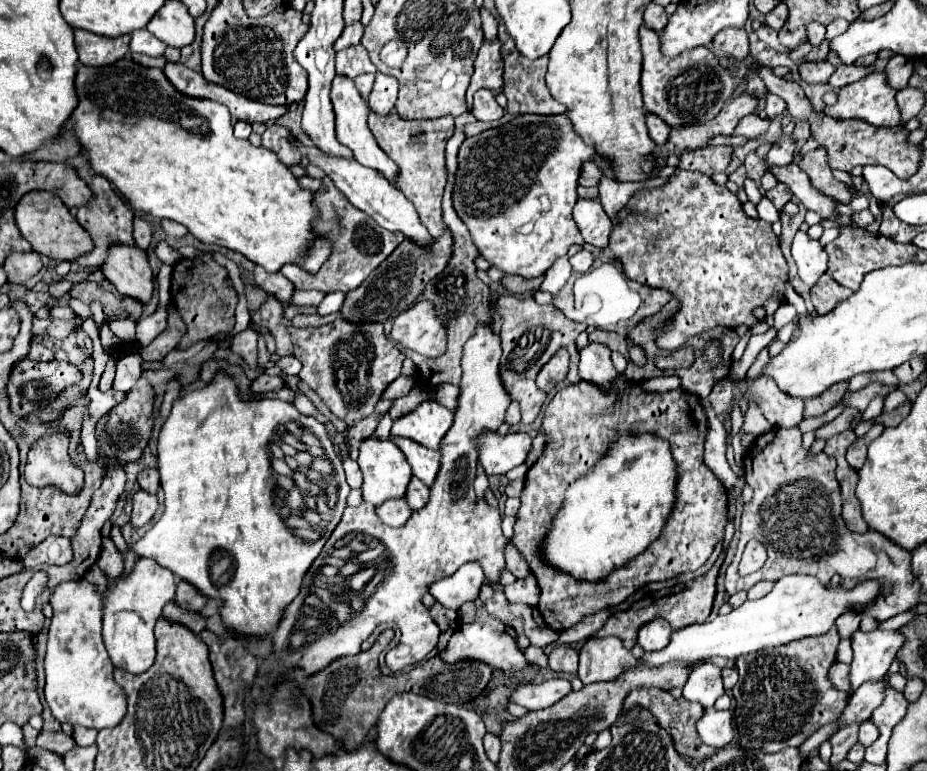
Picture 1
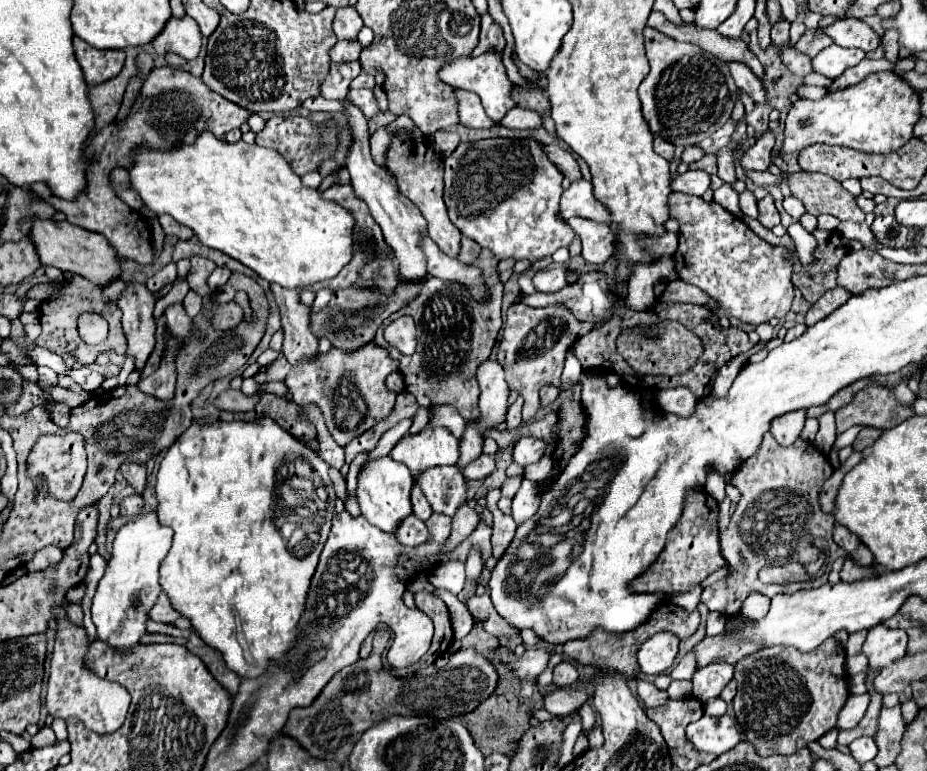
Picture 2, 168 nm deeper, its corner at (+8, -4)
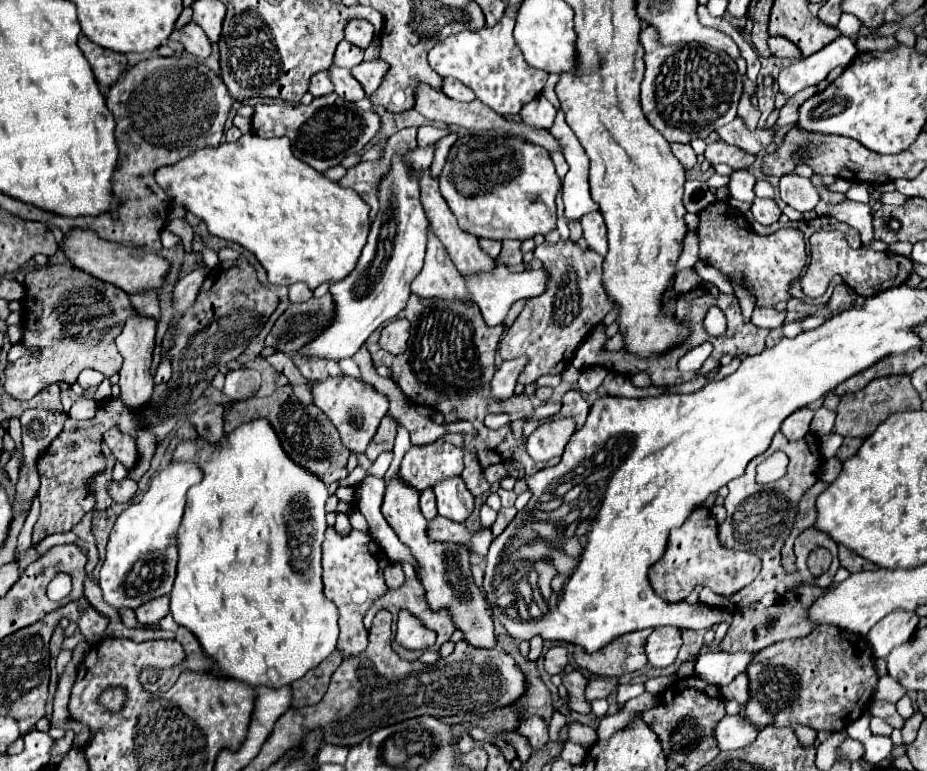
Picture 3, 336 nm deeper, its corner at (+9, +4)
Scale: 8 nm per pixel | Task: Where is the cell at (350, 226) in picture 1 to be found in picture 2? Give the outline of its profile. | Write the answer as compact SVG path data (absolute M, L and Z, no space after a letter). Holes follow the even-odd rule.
M351 186L329 188L329 190L325 190L321 196L325 196L325 200L337 202L339 206L343 206L345 210L349 210L349 214L353 214L353 218L355 218L355 228L353 228L353 258L351 258L351 262L349 262L335 278L331 278L329 282L317 282L317 286L307 286L307 288L301 288L301 290L319 292L321 288L329 288L331 292L337 292L337 290L345 290L345 288L357 284L357 274L361 274L361 270L363 270L369 262L373 262L373 258L379 258L379 256L383 256L385 252L391 252L391 248L389 248L389 244L383 240L381 228L379 228L377 222L371 218L369 208L365 206L365 202L363 202L361 198L357 198L357 194L353 192Z

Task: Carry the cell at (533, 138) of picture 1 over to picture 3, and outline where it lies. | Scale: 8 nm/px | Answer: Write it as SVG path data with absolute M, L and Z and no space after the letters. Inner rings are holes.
M460 136L450 148L444 172L440 176L440 192L450 210L458 218L458 226L476 236L490 240L528 240L536 234L546 236L556 228L556 194L560 190L560 178L548 150L520 140L520 138L494 138L494 136Z

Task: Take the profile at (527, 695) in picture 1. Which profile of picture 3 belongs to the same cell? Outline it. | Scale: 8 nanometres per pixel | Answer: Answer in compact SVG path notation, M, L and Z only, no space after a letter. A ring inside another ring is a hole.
M594 678L588 682L586 688L586 698L596 700L596 698L608 698L618 686L618 678Z

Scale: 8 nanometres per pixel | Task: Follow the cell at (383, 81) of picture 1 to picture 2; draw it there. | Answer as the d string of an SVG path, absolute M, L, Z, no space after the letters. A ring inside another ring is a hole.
M371 88L349 90L347 98L365 114L365 118L373 118L379 112L379 104L377 104L377 98L375 98L375 94L373 94Z

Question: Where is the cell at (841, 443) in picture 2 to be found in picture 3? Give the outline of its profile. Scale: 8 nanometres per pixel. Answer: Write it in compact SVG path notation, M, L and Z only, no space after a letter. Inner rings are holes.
M828 434L828 436L824 436L822 440L820 440L820 454L822 454L822 458L832 458L834 454L836 454L836 450L840 448L840 444L842 444L842 436L840 434Z

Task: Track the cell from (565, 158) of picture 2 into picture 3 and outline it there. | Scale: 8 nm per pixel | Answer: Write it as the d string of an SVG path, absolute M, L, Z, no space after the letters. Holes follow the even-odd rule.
M416 86L416 106L414 110L418 110L424 118L432 120L432 122L444 122L448 126L458 126L458 128L466 128L470 132L478 132L478 130L494 130L498 134L504 136L520 136L532 144L538 144L546 150L560 150L560 146L554 142L554 138L550 136L548 130L540 130L534 126L526 126L526 124L518 124L516 120L506 120L500 114L496 114L494 110L488 110L488 106L484 106L480 100L472 100L472 102L456 102L450 100L446 94L442 94L440 90L432 90L432 86Z

